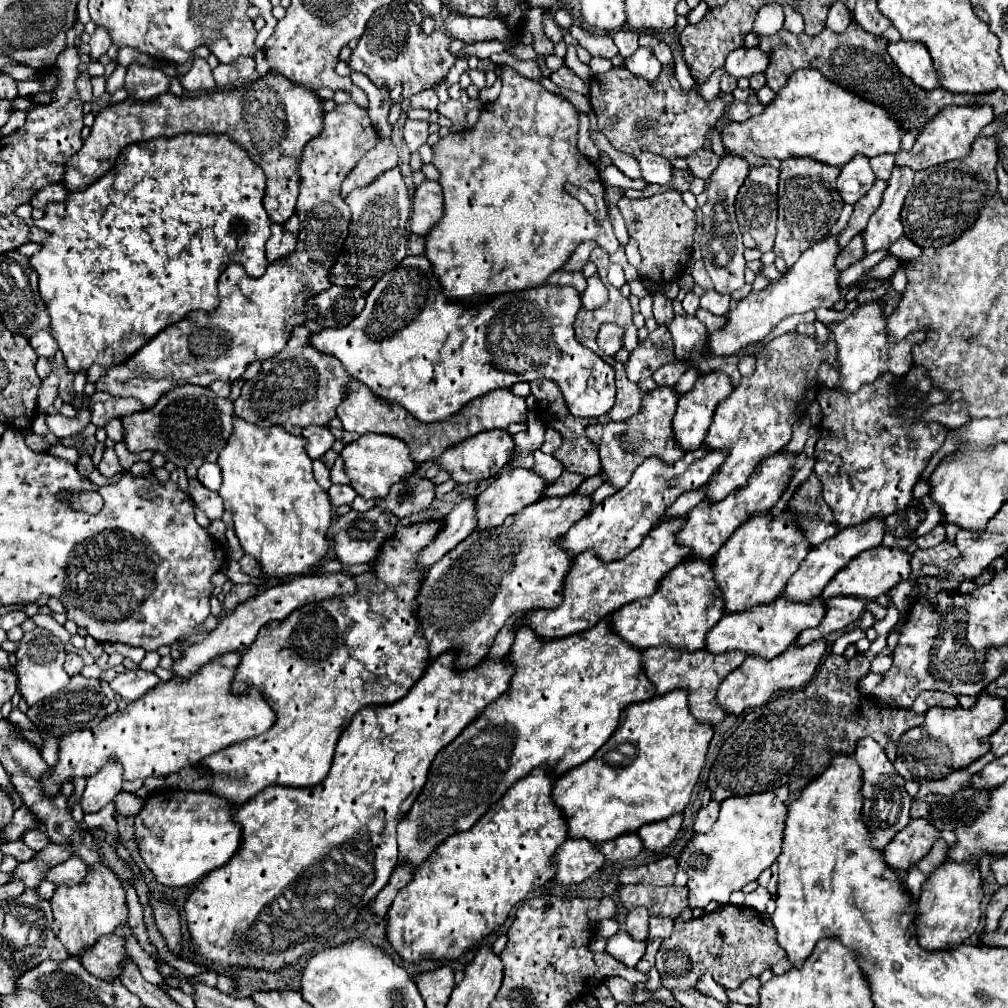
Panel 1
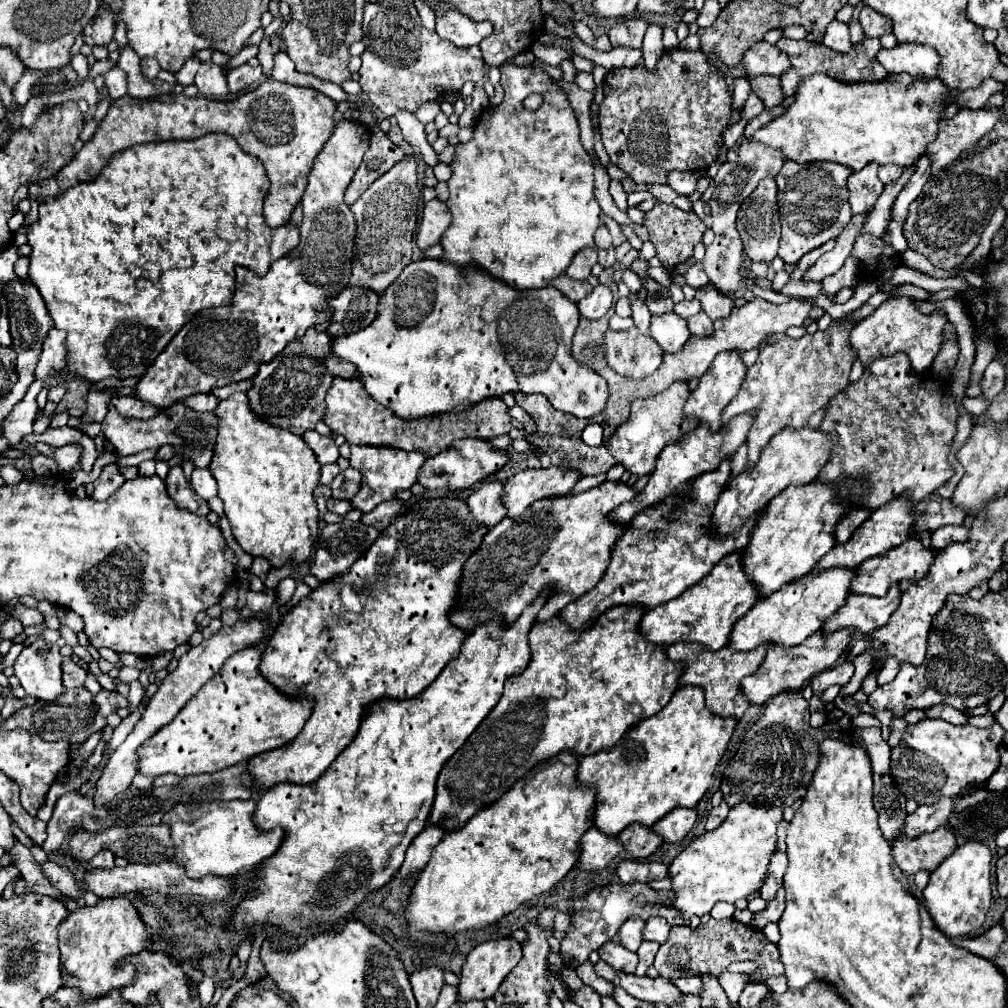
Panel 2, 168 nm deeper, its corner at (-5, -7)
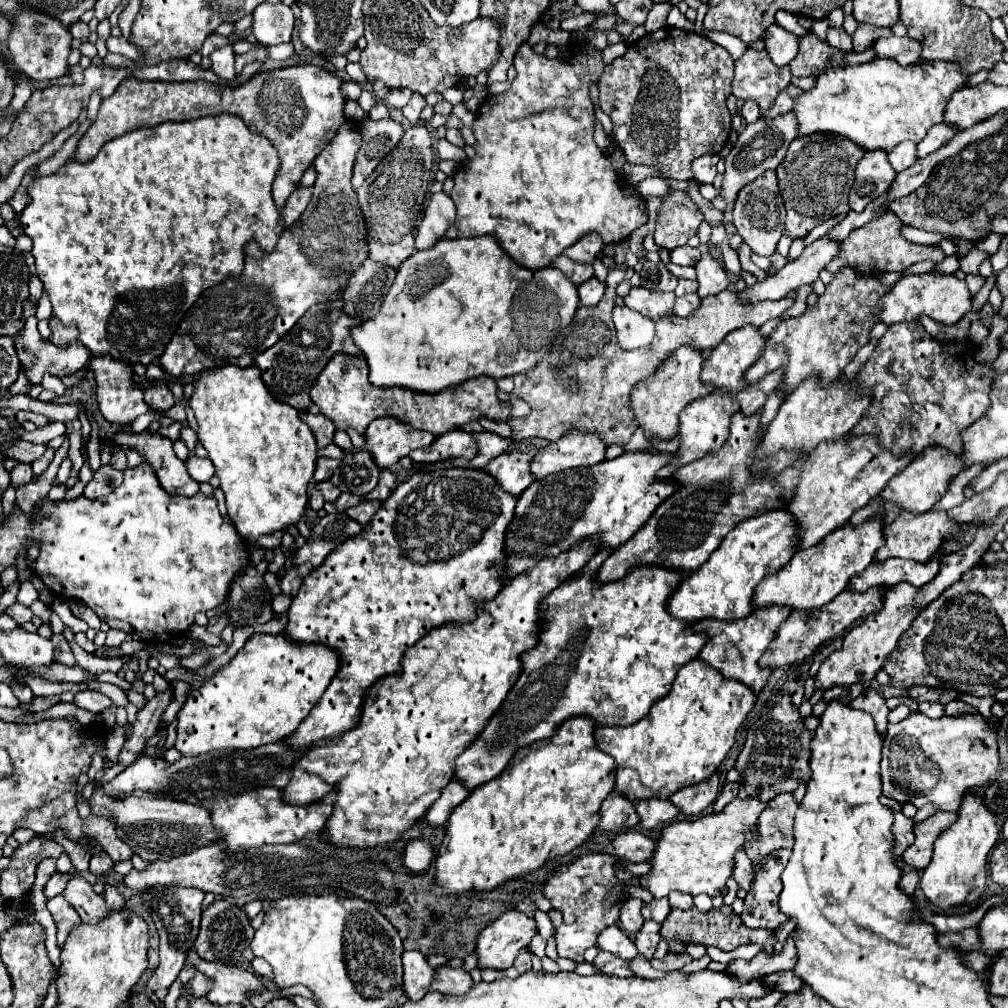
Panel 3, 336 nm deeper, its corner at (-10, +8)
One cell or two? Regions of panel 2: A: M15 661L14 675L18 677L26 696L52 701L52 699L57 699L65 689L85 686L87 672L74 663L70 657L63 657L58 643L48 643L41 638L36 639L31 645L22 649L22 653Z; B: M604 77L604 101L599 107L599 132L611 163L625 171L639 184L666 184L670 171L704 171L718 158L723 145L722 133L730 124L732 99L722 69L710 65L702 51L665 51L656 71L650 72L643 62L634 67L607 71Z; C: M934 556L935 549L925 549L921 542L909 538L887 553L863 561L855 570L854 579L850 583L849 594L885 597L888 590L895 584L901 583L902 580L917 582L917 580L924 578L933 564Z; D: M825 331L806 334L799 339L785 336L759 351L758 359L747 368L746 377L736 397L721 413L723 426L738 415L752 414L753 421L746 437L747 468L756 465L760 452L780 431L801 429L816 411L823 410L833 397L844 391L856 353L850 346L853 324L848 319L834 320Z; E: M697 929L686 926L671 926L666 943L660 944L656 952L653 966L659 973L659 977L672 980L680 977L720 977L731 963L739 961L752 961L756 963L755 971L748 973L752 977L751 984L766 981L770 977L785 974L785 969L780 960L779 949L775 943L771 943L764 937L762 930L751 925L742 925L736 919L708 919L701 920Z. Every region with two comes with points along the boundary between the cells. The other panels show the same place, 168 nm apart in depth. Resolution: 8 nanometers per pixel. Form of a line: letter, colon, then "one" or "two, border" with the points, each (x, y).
A: two, border (63, 657), (61, 661), (61, 680), (65, 688)
B: one
C: one
D: one
E: one

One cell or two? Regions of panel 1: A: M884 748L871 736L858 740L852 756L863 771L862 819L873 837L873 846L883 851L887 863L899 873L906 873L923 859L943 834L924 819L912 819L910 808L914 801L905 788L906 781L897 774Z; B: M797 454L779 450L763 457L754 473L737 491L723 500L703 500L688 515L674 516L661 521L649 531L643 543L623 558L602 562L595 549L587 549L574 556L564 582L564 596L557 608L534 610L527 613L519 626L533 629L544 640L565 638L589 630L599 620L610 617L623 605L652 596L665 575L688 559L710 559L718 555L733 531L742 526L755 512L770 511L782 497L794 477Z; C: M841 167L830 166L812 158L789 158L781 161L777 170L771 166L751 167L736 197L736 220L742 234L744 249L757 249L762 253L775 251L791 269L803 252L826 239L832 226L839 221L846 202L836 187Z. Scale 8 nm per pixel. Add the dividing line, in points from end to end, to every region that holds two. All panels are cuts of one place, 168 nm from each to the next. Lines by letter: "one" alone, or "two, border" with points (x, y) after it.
A: two, border (912, 819), (897, 833), (882, 850)
B: two, border (688, 515), (676, 534), (675, 540), (680, 545), (687, 546), (690, 549), (690, 558)
C: two, border (778, 169), (776, 186), (777, 216), (774, 225), (775, 234), (772, 250)

